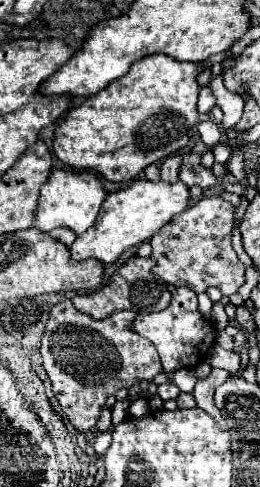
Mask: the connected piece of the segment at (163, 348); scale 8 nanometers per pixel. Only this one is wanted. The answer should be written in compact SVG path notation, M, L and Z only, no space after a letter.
M177 287L171 293L171 303L167 309L159 313L137 315L133 327L139 335L147 337L157 347L165 371L199 365L215 341L215 327L209 321L203 321L201 315L197 313L197 295L191 293L191 289L183 289L183 287Z

